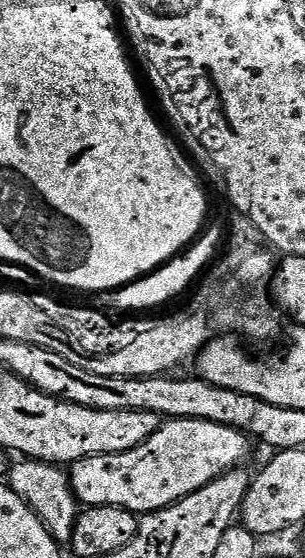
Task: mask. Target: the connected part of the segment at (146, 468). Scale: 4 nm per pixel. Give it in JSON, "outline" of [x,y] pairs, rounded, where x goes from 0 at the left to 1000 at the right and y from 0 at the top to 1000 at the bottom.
{"outline":[[[557,753],[534,758],[518,774],[498,778],[498,785],[433,806],[354,810],[344,817],[295,817],[285,824],[259,824],[223,846],[230,875],[269,907],[380,907],[416,910],[443,921],[521,918],[528,910],[548,910],[616,885],[682,871],[754,841],[784,837],[797,830],[793,823],[820,810],[816,794],[823,790],[803,774],[777,774],[770,767],[731,760],[666,753]]]}

